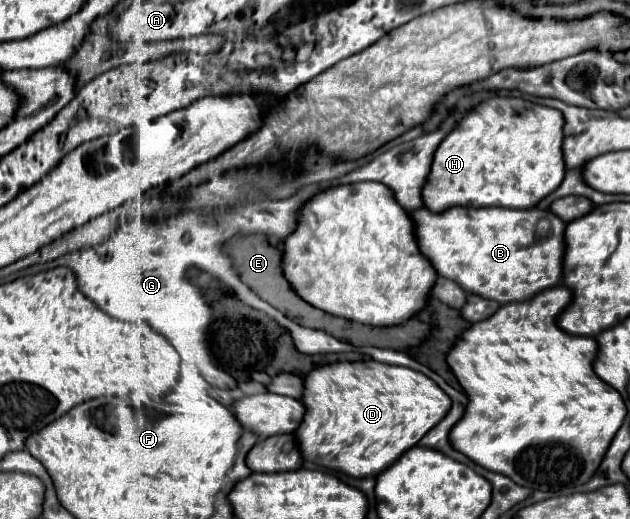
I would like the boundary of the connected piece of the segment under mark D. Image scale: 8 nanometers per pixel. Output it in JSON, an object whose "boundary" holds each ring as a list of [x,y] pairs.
{"boundary":[[[342,361],[342,363],[332,363],[332,365],[324,365],[324,367],[316,367],[312,369],[306,379],[304,379],[304,397],[302,397],[302,403],[306,407],[306,413],[304,413],[304,421],[302,425],[296,429],[296,441],[300,441],[300,453],[306,461],[310,463],[316,463],[328,471],[336,471],[336,473],[344,473],[344,475],[350,475],[350,477],[376,477],[378,473],[382,473],[386,467],[390,467],[404,451],[408,451],[410,447],[414,447],[450,409],[450,399],[448,395],[432,381],[428,379],[426,375],[414,371],[414,369],[408,369],[408,367],[398,367],[398,365],[388,365],[388,363],[378,363],[378,361]]]}

